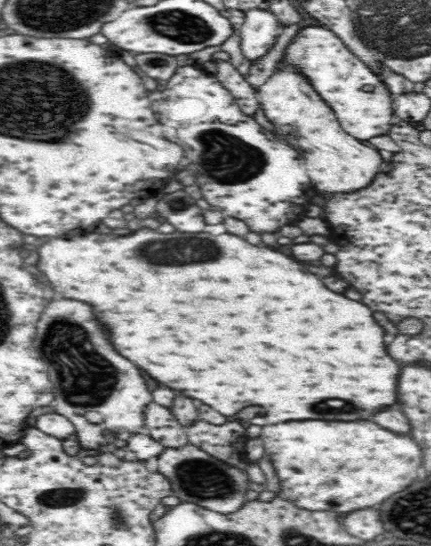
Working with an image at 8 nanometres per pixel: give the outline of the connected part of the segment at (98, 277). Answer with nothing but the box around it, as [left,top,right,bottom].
[35,228,400,426]

